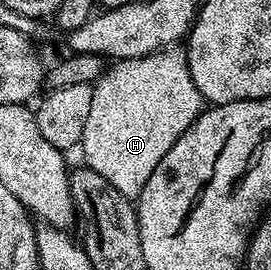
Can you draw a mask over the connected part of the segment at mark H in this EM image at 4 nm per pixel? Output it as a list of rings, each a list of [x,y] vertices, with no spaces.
[[[178,46],[141,58],[114,60],[108,67],[93,83],[93,105],[89,105],[81,152],[86,166],[101,173],[117,193],[135,201],[145,181],[153,177],[153,169],[161,165],[161,157],[195,123],[204,97],[193,85],[186,50]]]

